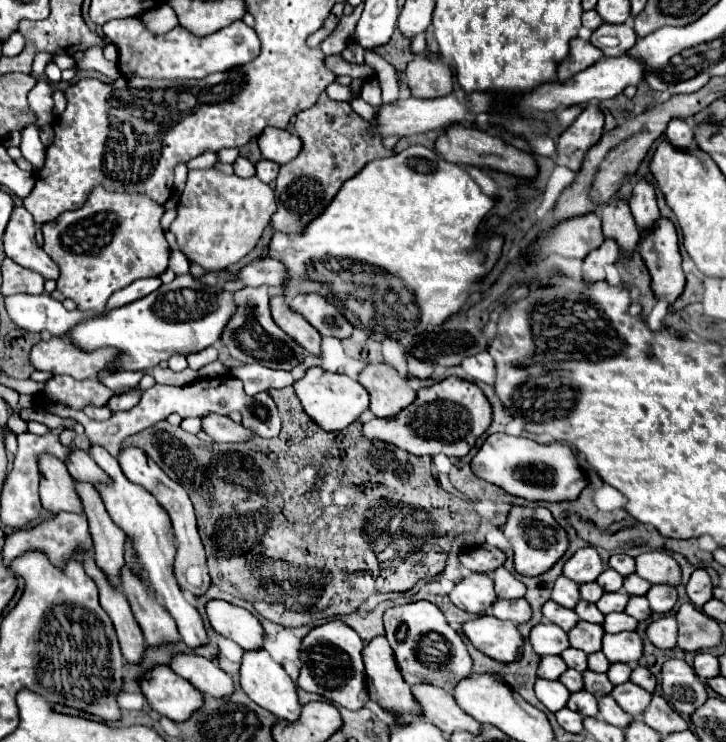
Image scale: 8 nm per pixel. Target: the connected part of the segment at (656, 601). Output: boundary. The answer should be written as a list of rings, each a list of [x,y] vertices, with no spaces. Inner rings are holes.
[[[653,584],[645,596],[649,600],[651,610],[657,614],[671,612],[671,608],[677,602],[677,590],[675,586],[669,586],[669,584]]]

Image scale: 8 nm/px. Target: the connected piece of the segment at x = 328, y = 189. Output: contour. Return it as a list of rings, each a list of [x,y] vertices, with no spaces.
[[[325,94],[319,96],[319,102],[295,116],[295,132],[303,142],[303,150],[297,158],[283,164],[277,176],[275,200],[277,212],[271,218],[273,230],[299,232],[315,214],[321,214],[337,194],[341,184],[353,178],[363,166],[377,158],[387,158],[393,150],[383,148],[379,136],[367,134],[367,120],[351,110],[347,102],[329,100]]]

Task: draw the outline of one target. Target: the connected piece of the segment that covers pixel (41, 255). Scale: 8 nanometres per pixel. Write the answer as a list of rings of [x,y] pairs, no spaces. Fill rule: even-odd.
[[[19,206],[13,210],[5,236],[3,236],[3,244],[5,244],[5,254],[13,262],[21,264],[23,268],[39,272],[43,278],[53,278],[53,280],[57,278],[59,268],[37,244],[35,222],[31,212],[27,212],[27,208]]]

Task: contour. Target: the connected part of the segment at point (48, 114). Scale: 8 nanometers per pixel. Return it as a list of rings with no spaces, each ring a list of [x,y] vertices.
[[[39,78],[37,88],[33,88],[33,98],[29,98],[29,106],[37,116],[37,126],[43,128],[53,122],[53,98],[51,98],[51,84]]]

